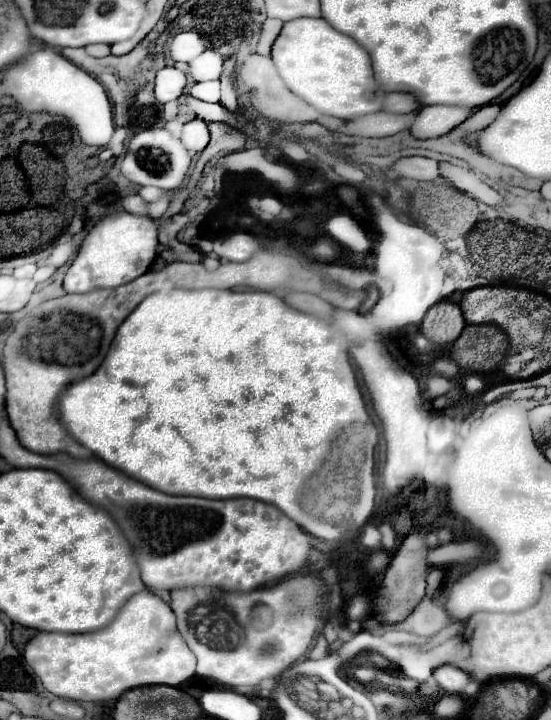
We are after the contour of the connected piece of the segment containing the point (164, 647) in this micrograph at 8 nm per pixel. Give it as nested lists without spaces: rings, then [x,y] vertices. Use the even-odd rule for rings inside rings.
[[[147,590],[131,596],[107,628],[89,634],[39,632],[23,656],[51,694],[77,702],[109,700],[135,686],[181,686],[195,676],[195,654],[177,632],[171,606]]]

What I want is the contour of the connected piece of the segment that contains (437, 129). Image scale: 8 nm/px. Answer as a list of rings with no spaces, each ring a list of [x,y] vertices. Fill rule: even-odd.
[[[423,106],[411,126],[411,134],[417,138],[437,138],[465,122],[473,114],[471,108],[459,106]]]

